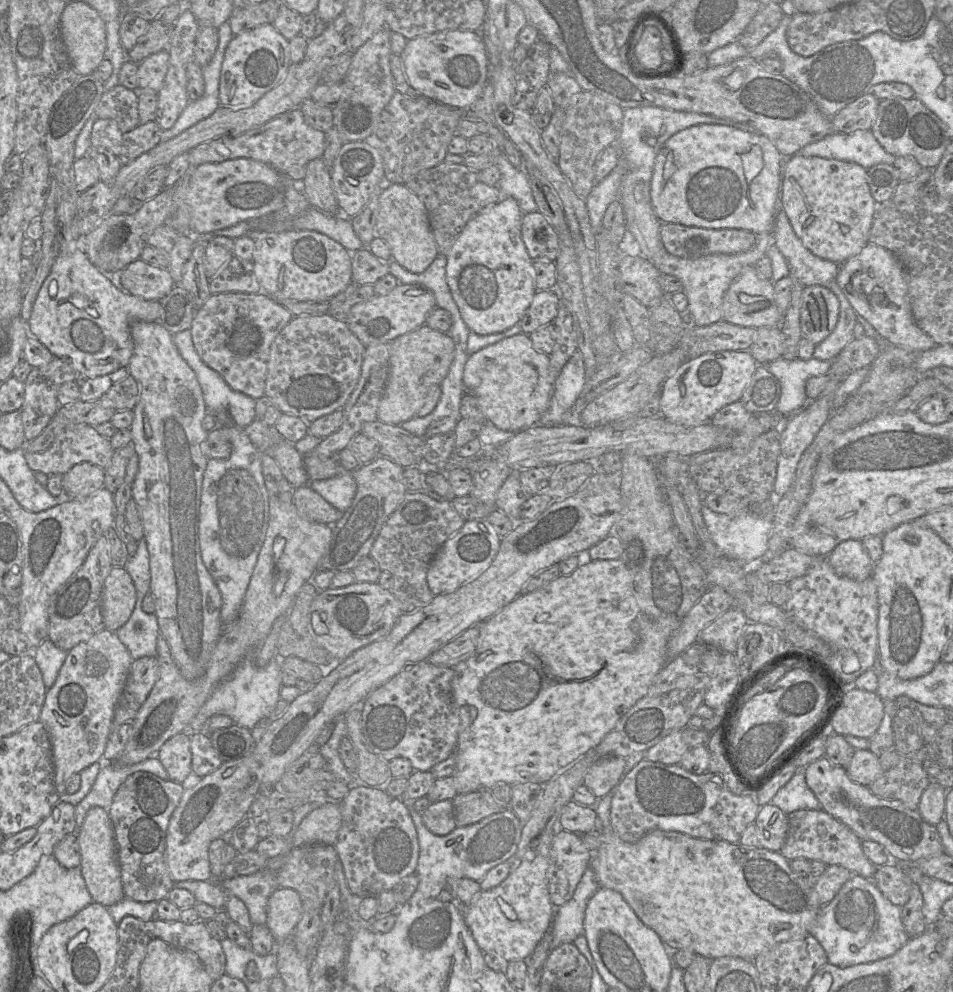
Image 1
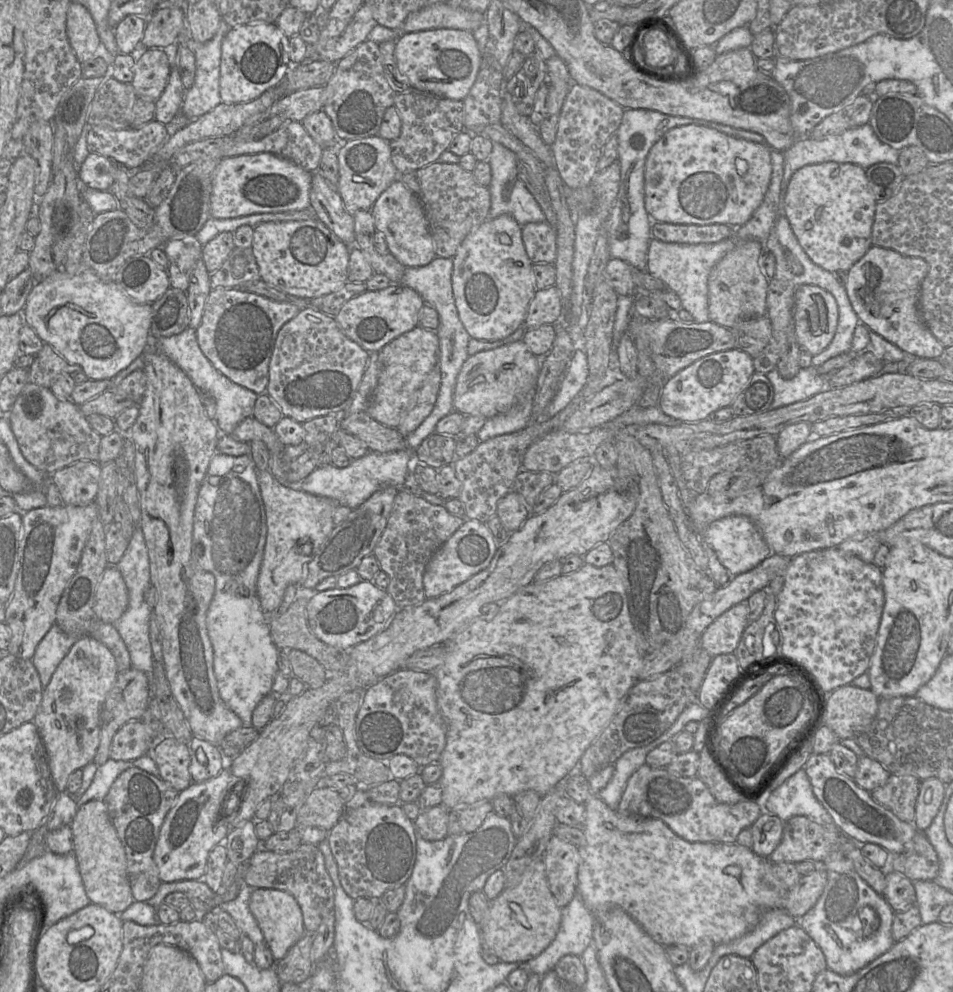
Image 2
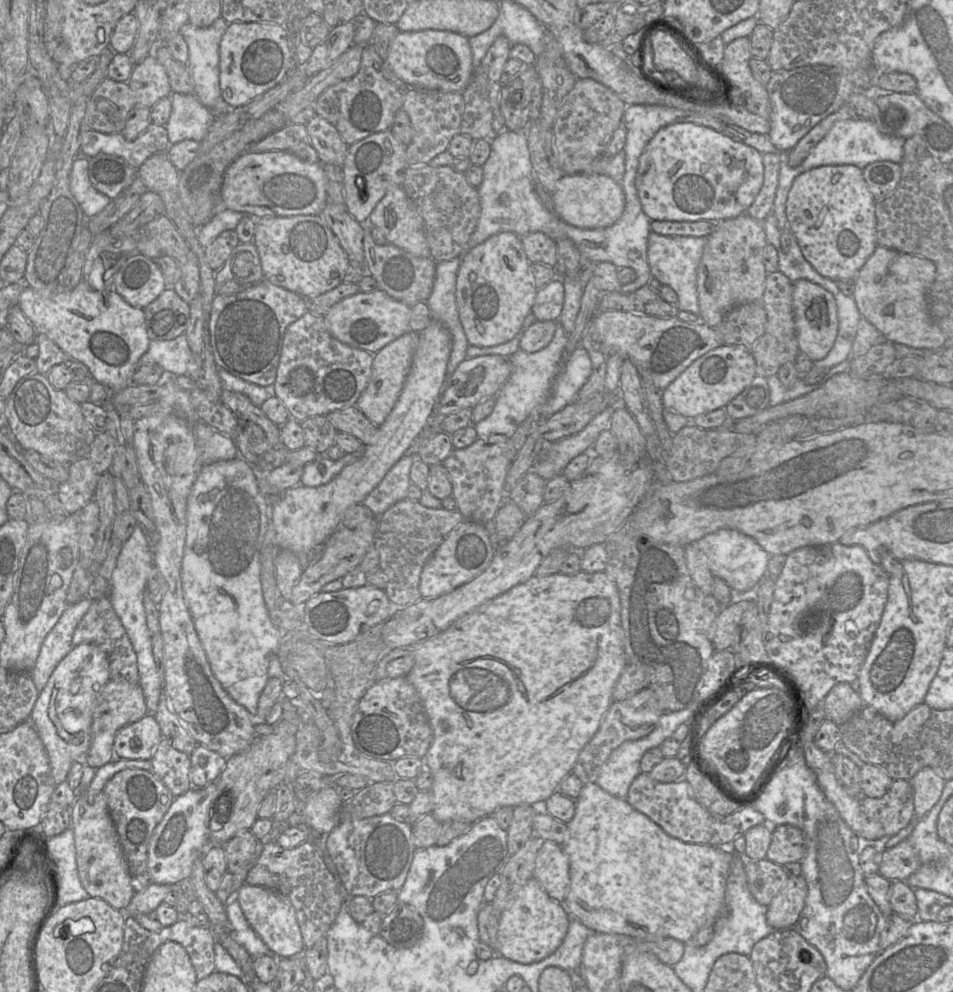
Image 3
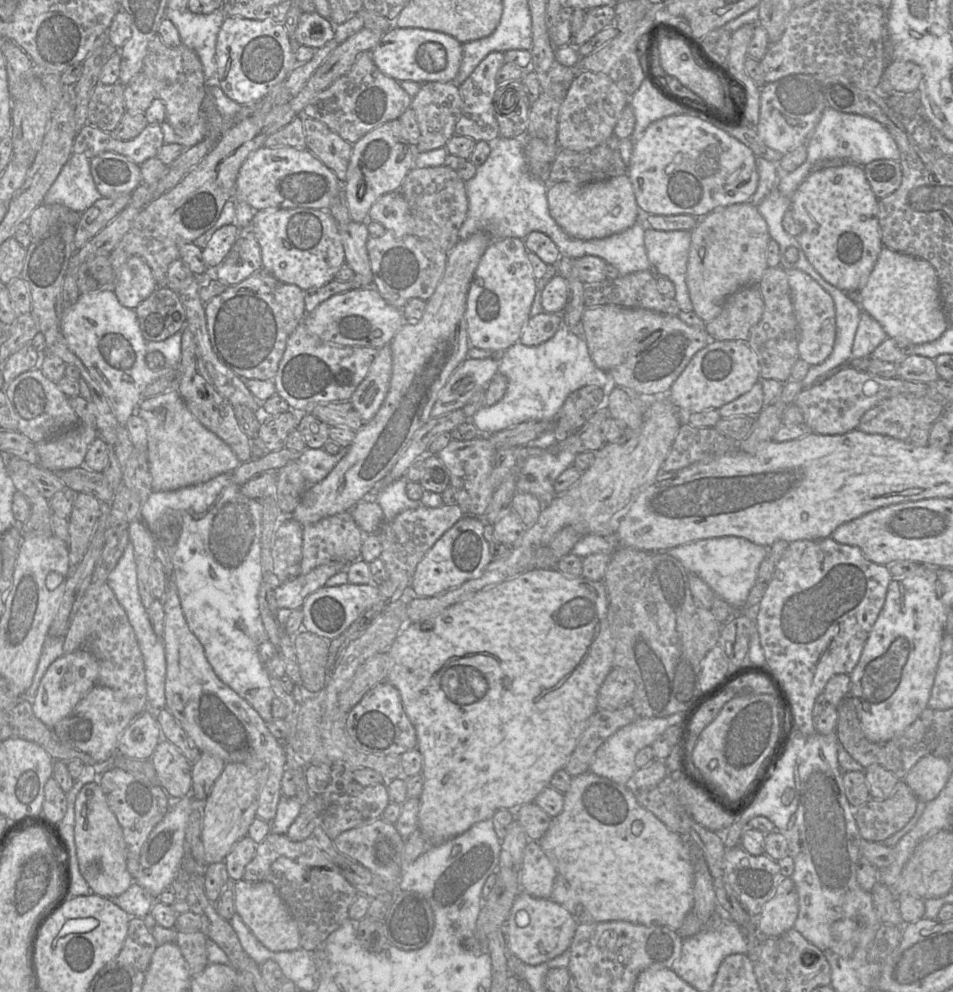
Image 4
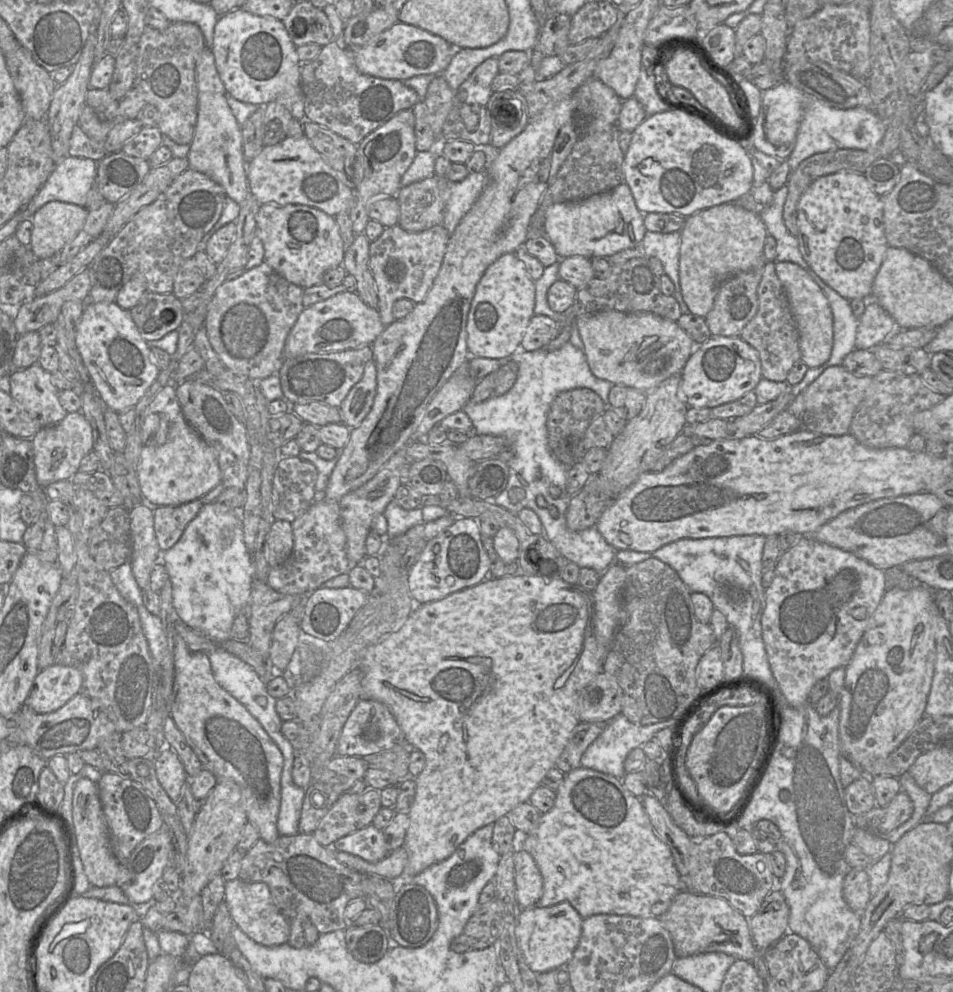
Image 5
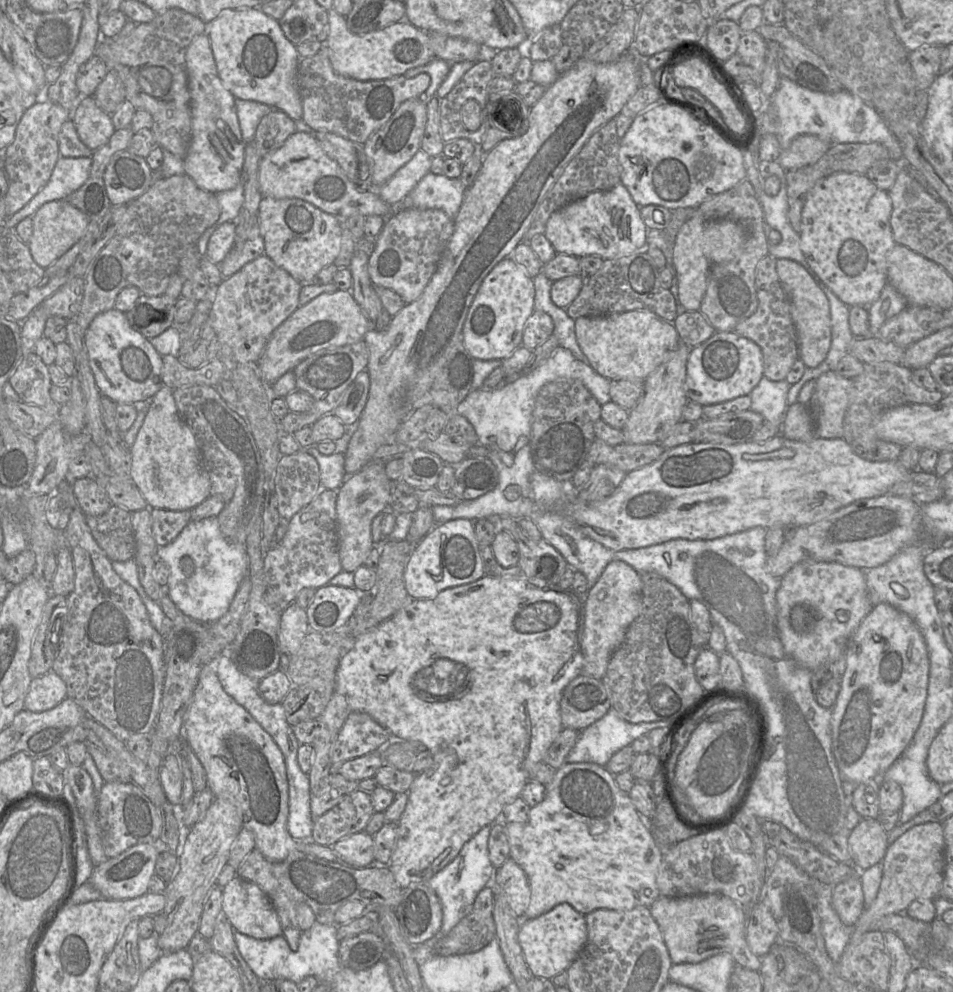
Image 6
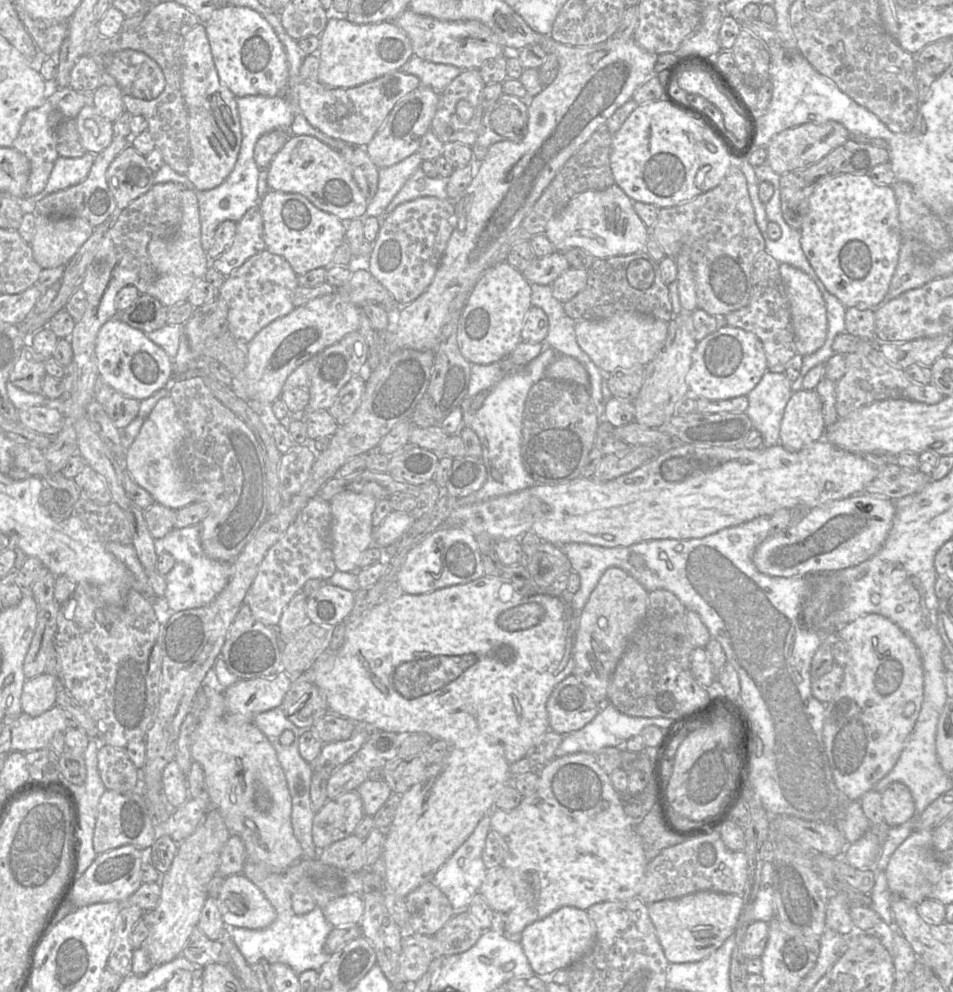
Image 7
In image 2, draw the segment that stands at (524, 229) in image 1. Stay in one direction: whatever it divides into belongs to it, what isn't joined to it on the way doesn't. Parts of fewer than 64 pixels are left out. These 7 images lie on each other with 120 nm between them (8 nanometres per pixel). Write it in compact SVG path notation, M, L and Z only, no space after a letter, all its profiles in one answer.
M546 221L522 226L522 241L532 264L551 263L556 259L556 234Z

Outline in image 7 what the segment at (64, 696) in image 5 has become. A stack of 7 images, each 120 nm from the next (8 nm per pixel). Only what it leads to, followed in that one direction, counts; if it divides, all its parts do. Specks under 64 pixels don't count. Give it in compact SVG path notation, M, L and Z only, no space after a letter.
M42 673L34 678L26 679L22 694L22 712L30 716L39 716L56 705L57 678Z

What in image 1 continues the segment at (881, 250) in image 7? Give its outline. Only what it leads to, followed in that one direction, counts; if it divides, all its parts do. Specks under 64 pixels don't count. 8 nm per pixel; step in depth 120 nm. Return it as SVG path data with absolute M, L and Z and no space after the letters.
M794 154L783 160L782 186L779 209L784 211L796 236L814 255L838 264L843 264L858 254L868 243L877 203L868 185L867 169L857 163L822 157L807 157Z

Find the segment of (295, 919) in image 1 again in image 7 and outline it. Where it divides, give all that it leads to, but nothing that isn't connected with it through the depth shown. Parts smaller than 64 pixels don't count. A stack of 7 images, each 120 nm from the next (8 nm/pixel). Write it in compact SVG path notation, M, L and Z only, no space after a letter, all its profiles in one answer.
M243 873L226 877L216 900L227 927L263 929L277 918L263 892Z

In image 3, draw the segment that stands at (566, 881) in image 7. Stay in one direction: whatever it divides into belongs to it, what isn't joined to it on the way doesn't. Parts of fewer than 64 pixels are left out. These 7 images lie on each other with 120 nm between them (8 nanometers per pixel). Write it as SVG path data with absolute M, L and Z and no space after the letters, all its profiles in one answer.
M597 783L584 784L582 787L582 790L580 792L580 795L575 800L575 803L576 803L575 814L574 814L574 817L572 818L572 820L569 823L567 823L567 829L568 830L567 830L566 838L565 838L564 843L561 845L563 850L565 851L565 853L568 855L569 861L570 861L570 871L569 871L569 873L570 873L570 887L569 887L568 894L567 894L563 904L566 907L568 913L572 917L578 919L591 932L603 933L603 934L624 934L624 935L628 935L628 936L634 937L636 939L641 939L641 940L648 941L648 942L661 941L665 938L671 937L671 938L679 940L683 943L687 943L692 939L692 937L695 935L695 933L700 928L702 928L705 925L714 924L715 920L721 914L721 912L723 911L724 906L725 906L726 882L727 882L727 878L728 878L728 875L730 872L731 862L732 862L733 856L734 856L734 854L733 854L734 853L733 842L732 842L731 846L711 846L711 845L703 845L703 844L683 842L683 841L681 841L677 838L674 838L674 837L670 836L669 834L667 834L659 825L657 825L655 822L653 822L648 816L637 811L636 809L634 809L627 802L626 799L621 799L621 798L618 798L618 797L611 795L610 793L603 790Z

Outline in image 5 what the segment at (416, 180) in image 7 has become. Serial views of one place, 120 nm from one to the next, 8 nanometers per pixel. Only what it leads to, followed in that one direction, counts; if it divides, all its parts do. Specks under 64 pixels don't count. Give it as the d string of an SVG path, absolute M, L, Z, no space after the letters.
M487 171L469 173L458 183L449 183L450 195L445 205L443 225L452 234L471 209L488 182Z

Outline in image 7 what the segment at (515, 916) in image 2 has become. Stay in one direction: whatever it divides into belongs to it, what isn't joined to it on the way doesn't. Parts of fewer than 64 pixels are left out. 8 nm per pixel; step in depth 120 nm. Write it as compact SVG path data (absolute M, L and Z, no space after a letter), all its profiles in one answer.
M565 906L525 927L518 937L534 975L546 975L568 969L593 947L595 929L586 910Z

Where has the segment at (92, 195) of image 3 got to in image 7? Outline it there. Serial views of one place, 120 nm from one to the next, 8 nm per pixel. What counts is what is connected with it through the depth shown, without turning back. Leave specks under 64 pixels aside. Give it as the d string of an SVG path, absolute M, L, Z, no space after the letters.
M85 153L82 157L77 158L59 156L43 191L30 198L22 198L25 212L34 213L37 202L45 196L84 181L90 172L94 159L95 155L91 153Z

